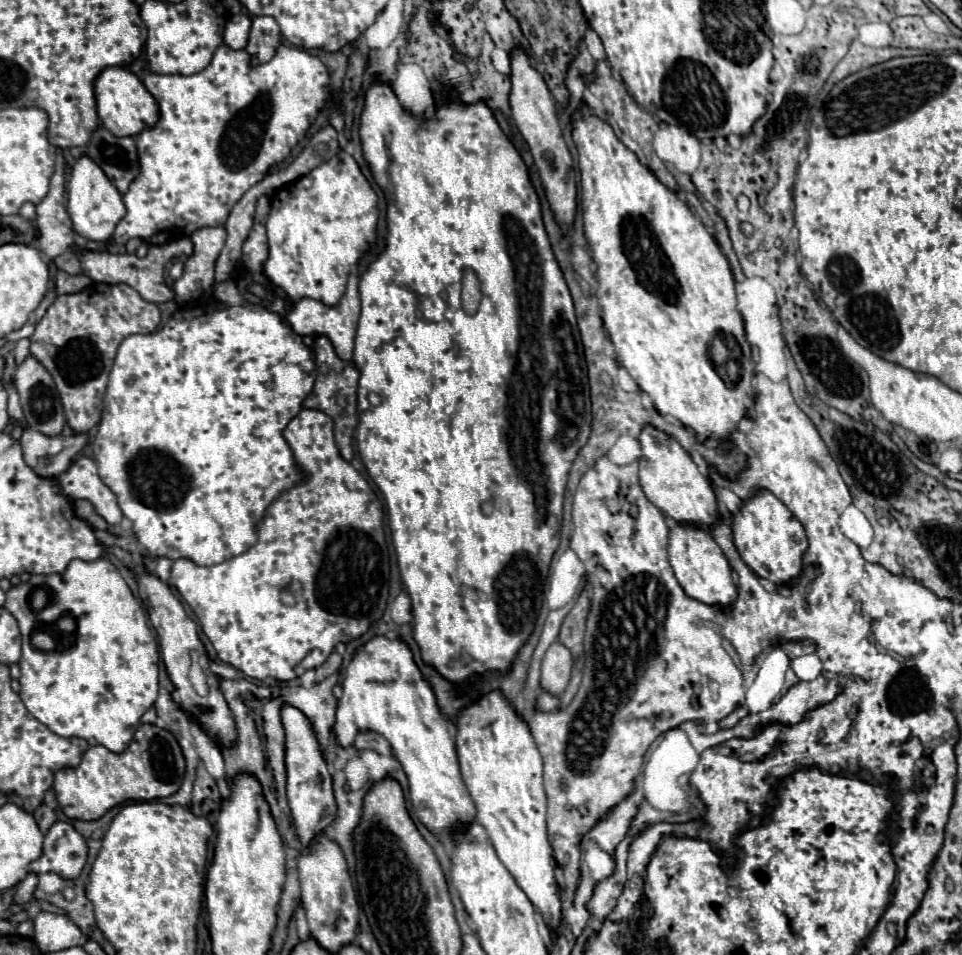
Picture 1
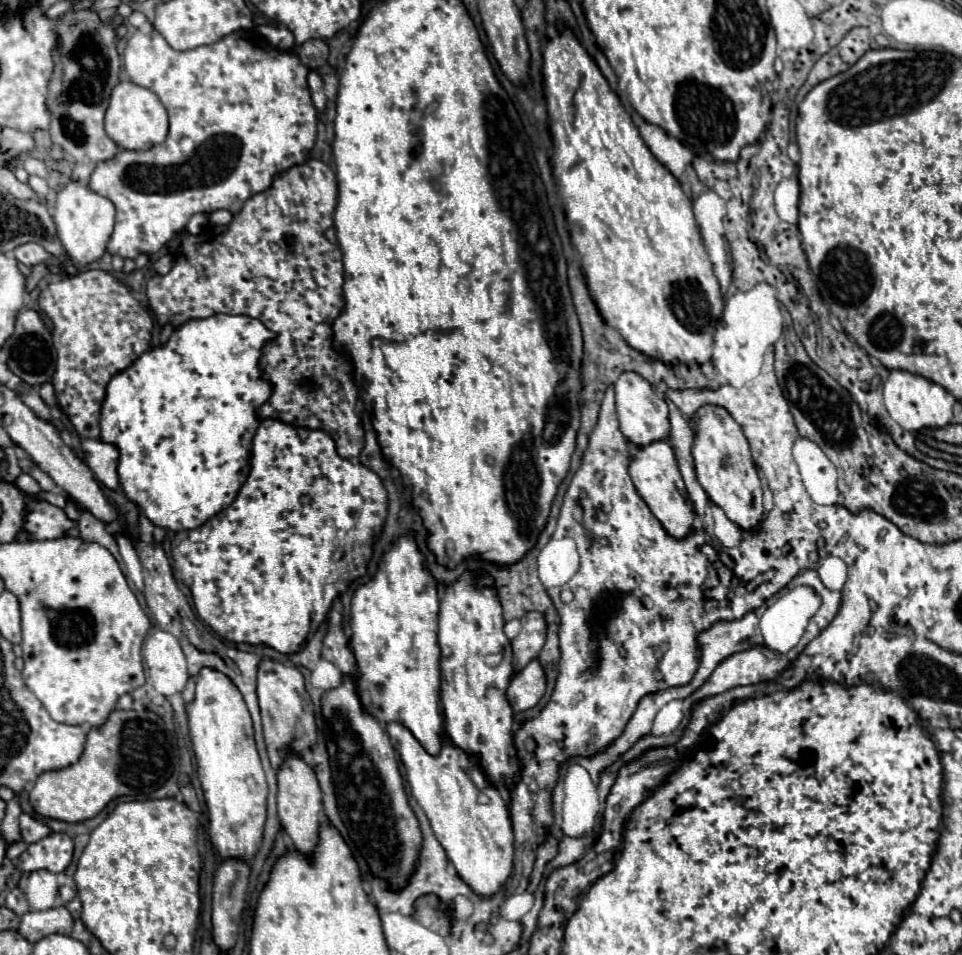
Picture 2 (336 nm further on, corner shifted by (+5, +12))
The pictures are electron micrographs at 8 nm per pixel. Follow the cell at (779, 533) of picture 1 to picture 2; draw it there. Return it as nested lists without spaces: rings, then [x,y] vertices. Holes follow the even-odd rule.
[[[703,406],[695,424],[693,458],[699,484],[707,492],[709,500],[717,504],[725,516],[743,530],[755,530],[763,520],[763,486],[749,450],[749,442],[743,436],[739,424],[719,406]]]

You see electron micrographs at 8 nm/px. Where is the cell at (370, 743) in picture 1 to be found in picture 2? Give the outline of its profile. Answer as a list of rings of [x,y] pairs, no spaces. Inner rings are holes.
[[[399,722],[387,724],[385,730],[401,756],[411,794],[425,810],[435,838],[445,848],[459,878],[475,894],[481,894],[483,898],[495,896],[513,872],[513,830],[507,802],[501,792],[487,782],[477,768],[477,760],[455,748],[451,742],[445,740],[439,756],[429,756],[415,736]]]

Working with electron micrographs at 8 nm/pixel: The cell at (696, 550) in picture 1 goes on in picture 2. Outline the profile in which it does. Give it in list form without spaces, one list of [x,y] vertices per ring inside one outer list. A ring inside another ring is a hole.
[[[653,442],[645,448],[639,448],[637,456],[629,464],[629,474],[633,478],[633,484],[641,498],[647,502],[649,510],[655,514],[655,518],[661,522],[661,526],[667,530],[669,536],[681,540],[687,538],[693,532],[693,518],[695,510],[687,496],[681,472],[677,468],[677,460],[673,454],[673,448],[667,442]]]

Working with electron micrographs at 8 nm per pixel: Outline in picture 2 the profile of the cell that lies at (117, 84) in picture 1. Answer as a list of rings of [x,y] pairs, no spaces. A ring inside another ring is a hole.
[[[129,80],[119,82],[113,88],[111,100],[109,100],[109,108],[105,114],[105,130],[109,134],[111,140],[115,140],[121,148],[127,150],[147,150],[155,144],[161,144],[167,136],[167,110],[161,104],[161,100],[157,98],[157,94],[153,94],[151,90],[137,86]]]

